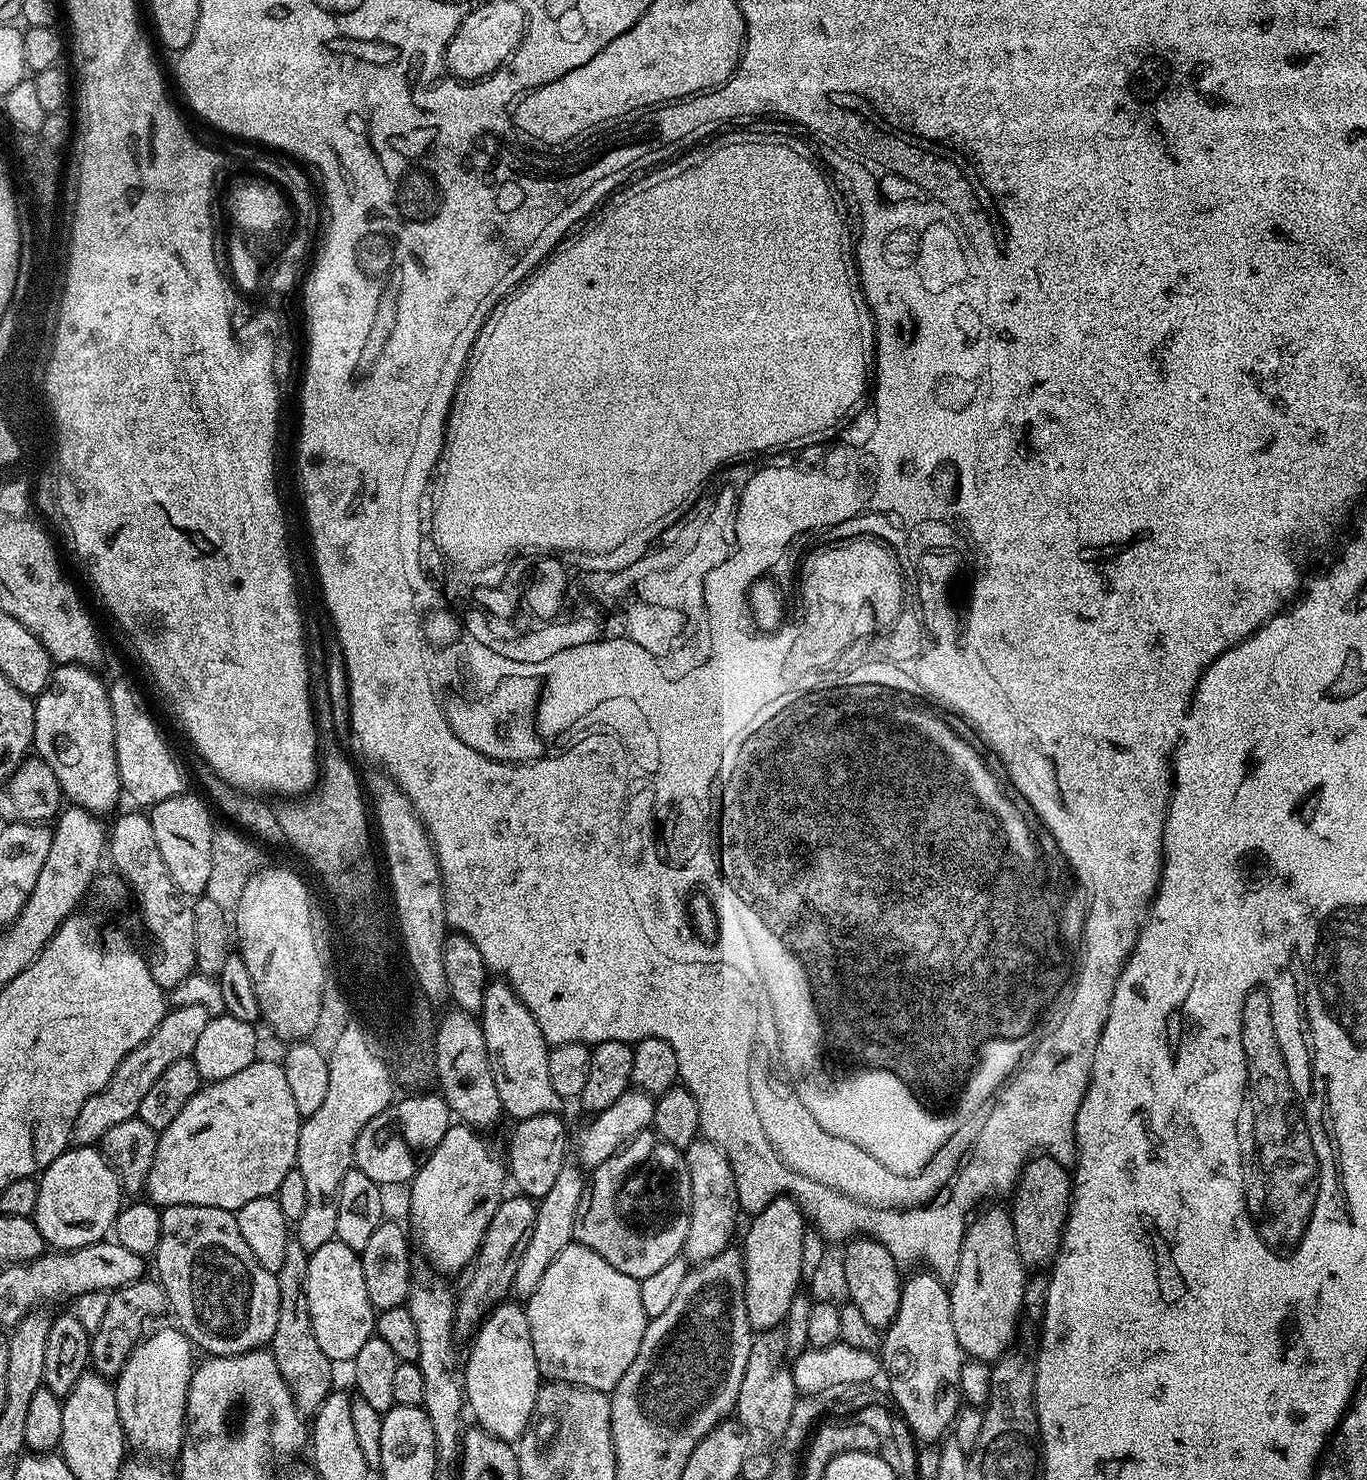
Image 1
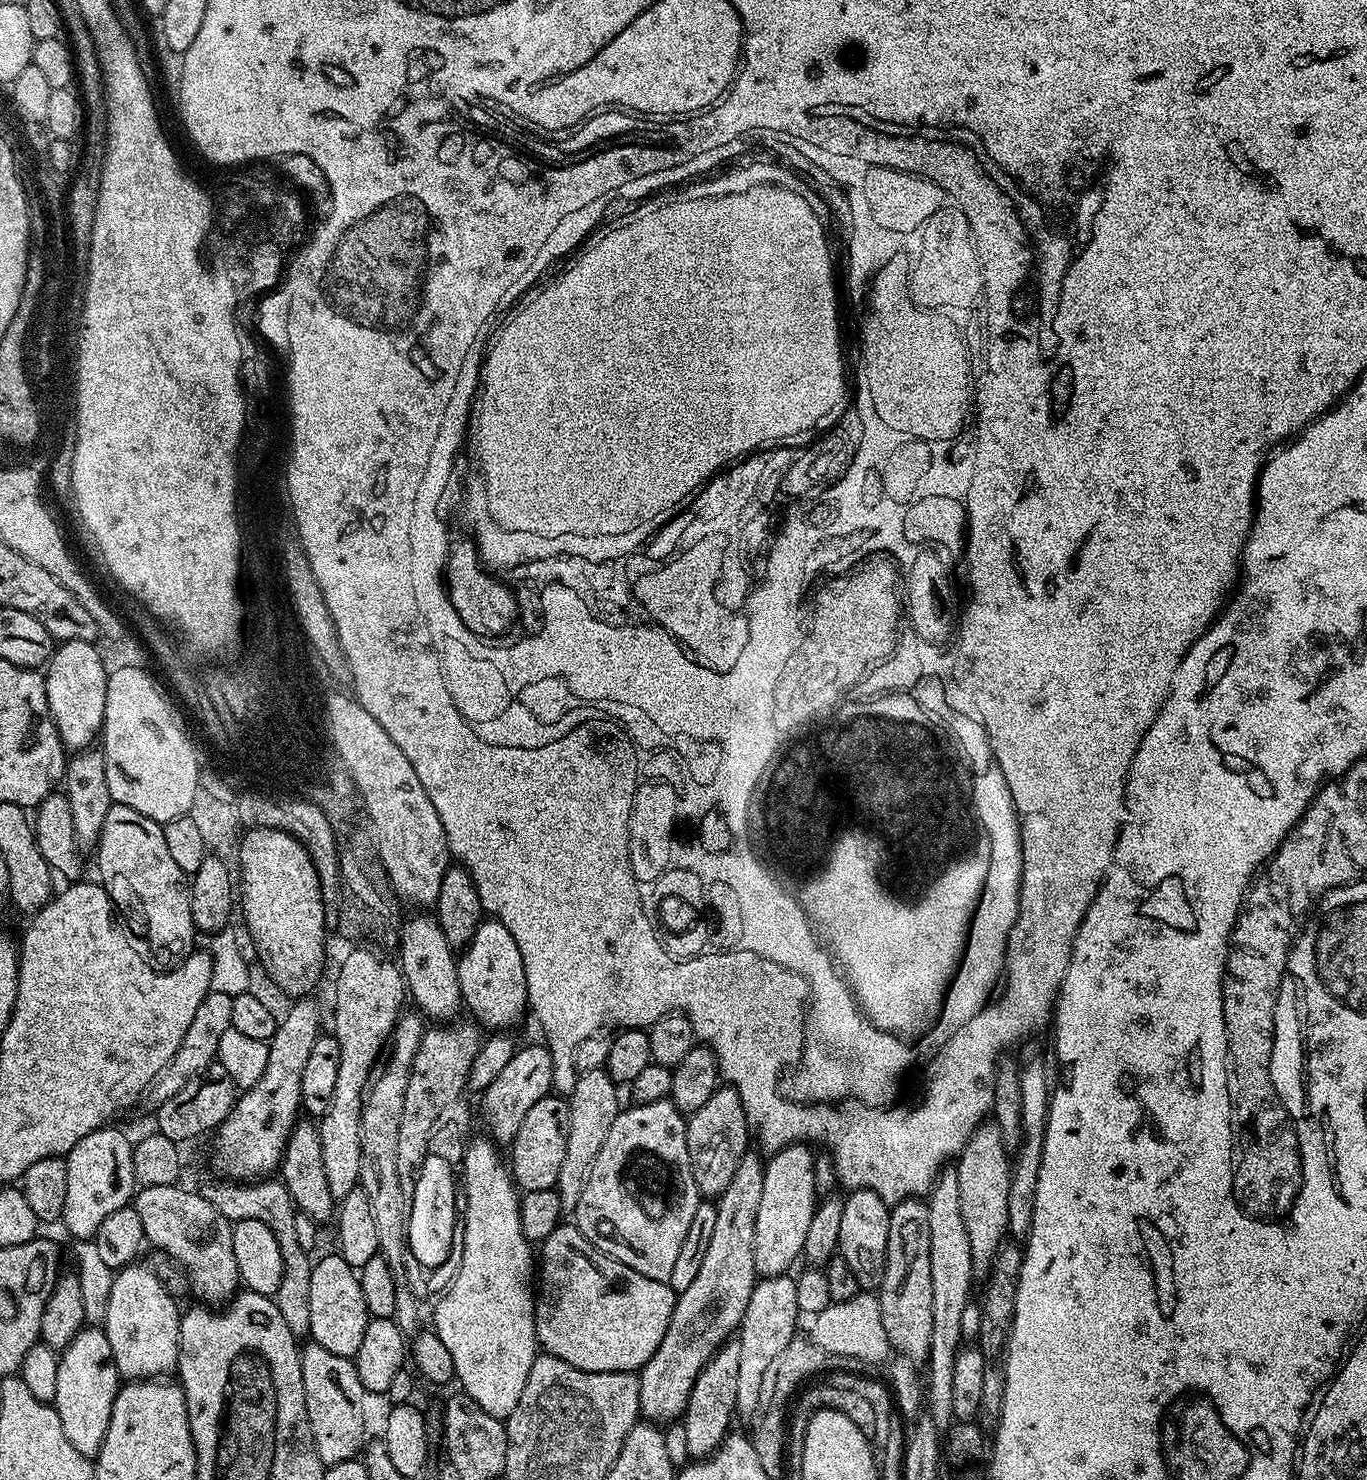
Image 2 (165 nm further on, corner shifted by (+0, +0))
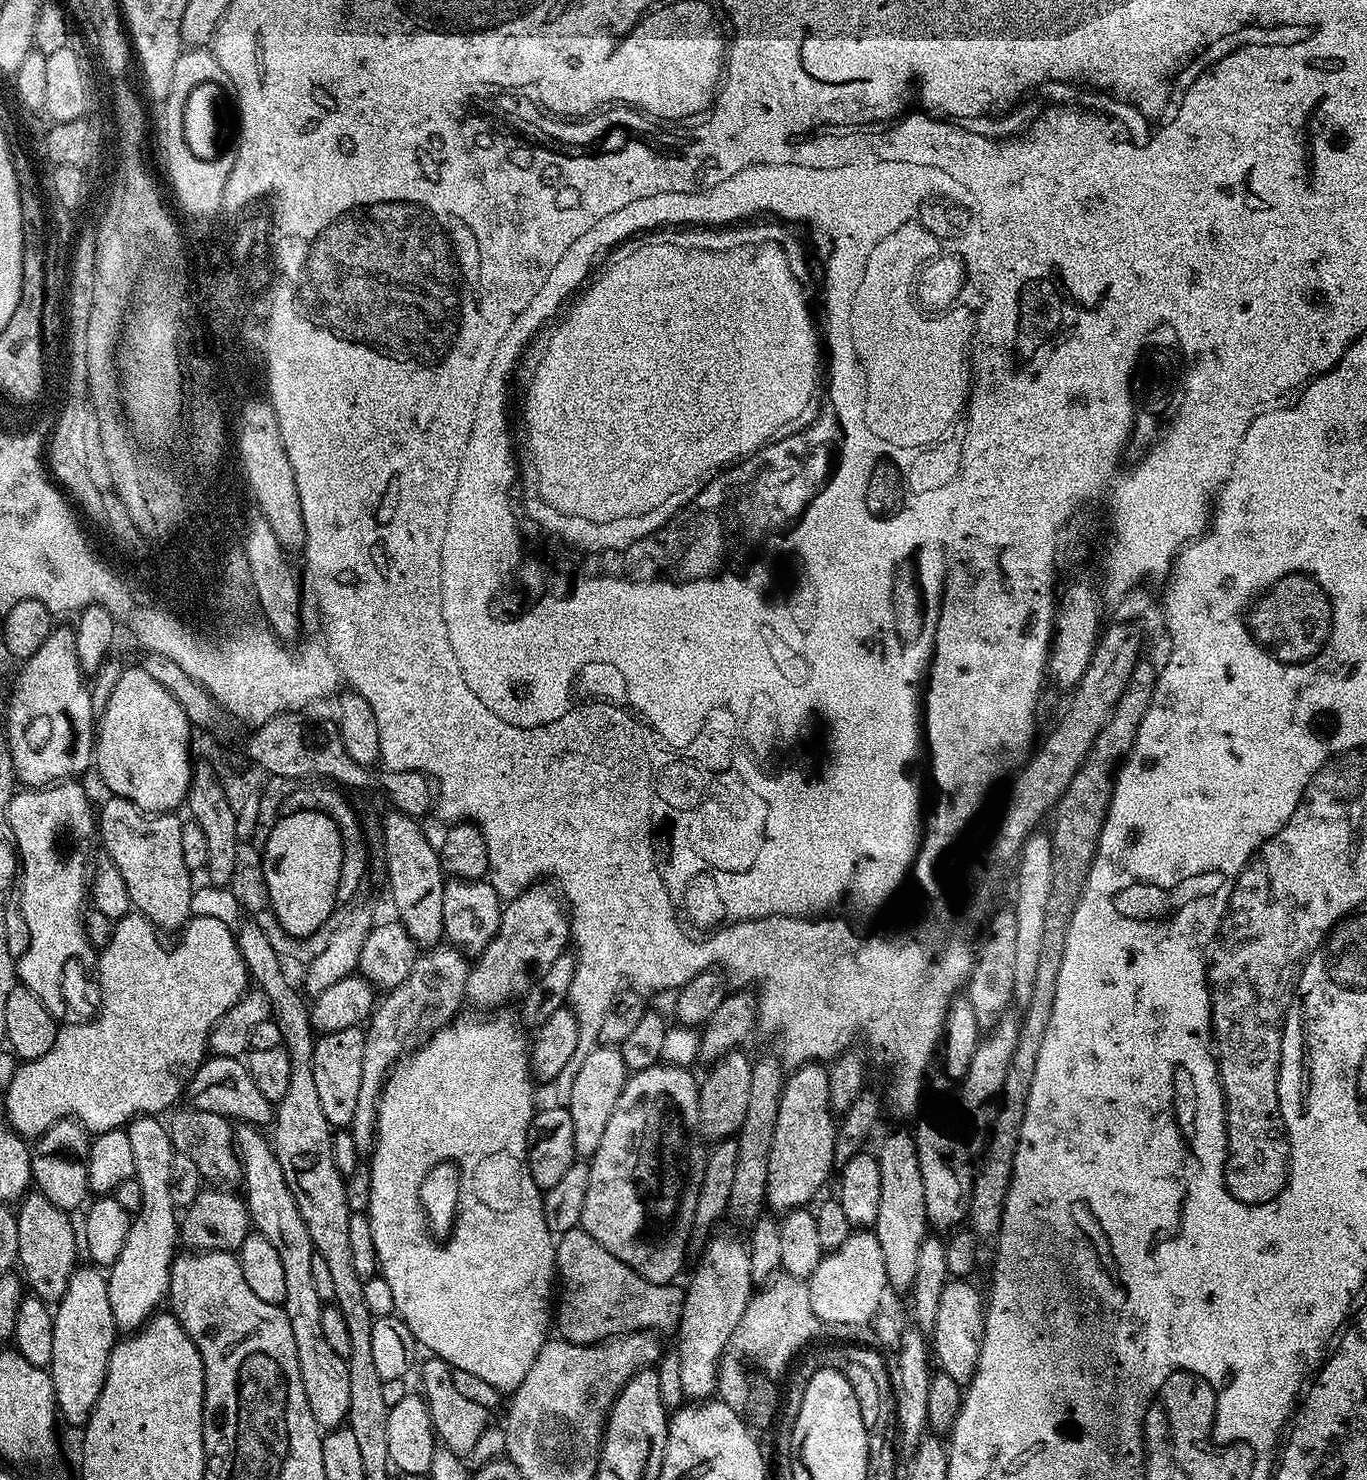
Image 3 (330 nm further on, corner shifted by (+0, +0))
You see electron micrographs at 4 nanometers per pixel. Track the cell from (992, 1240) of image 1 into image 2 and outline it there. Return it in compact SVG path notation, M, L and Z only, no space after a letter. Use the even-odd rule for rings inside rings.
M995 1122L979 1124L976 1133L969 1138L967 1146L955 1161L954 1170L958 1174L958 1190L962 1193L962 1222L966 1222L966 1234L970 1237L972 1270L977 1277L984 1278L1009 1235L1008 1203L1012 1166L1010 1150L1004 1144L999 1125Z

